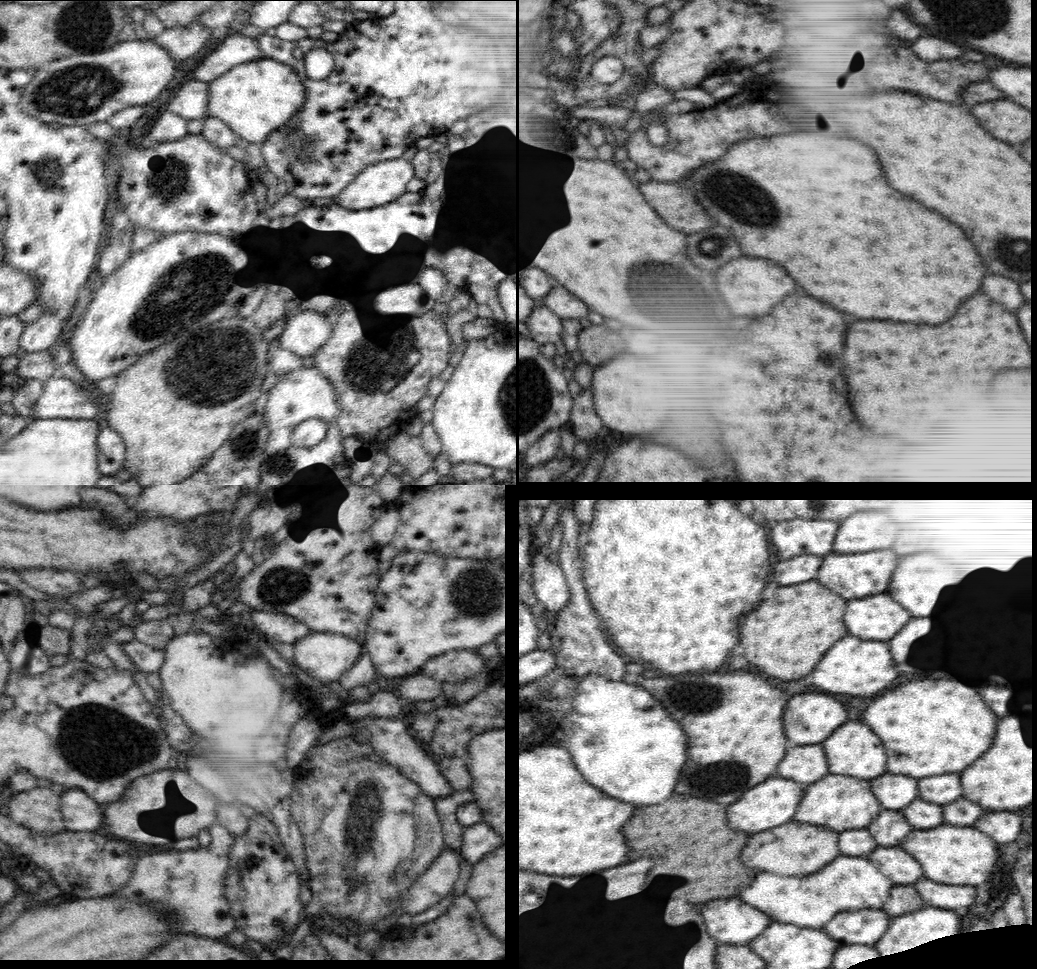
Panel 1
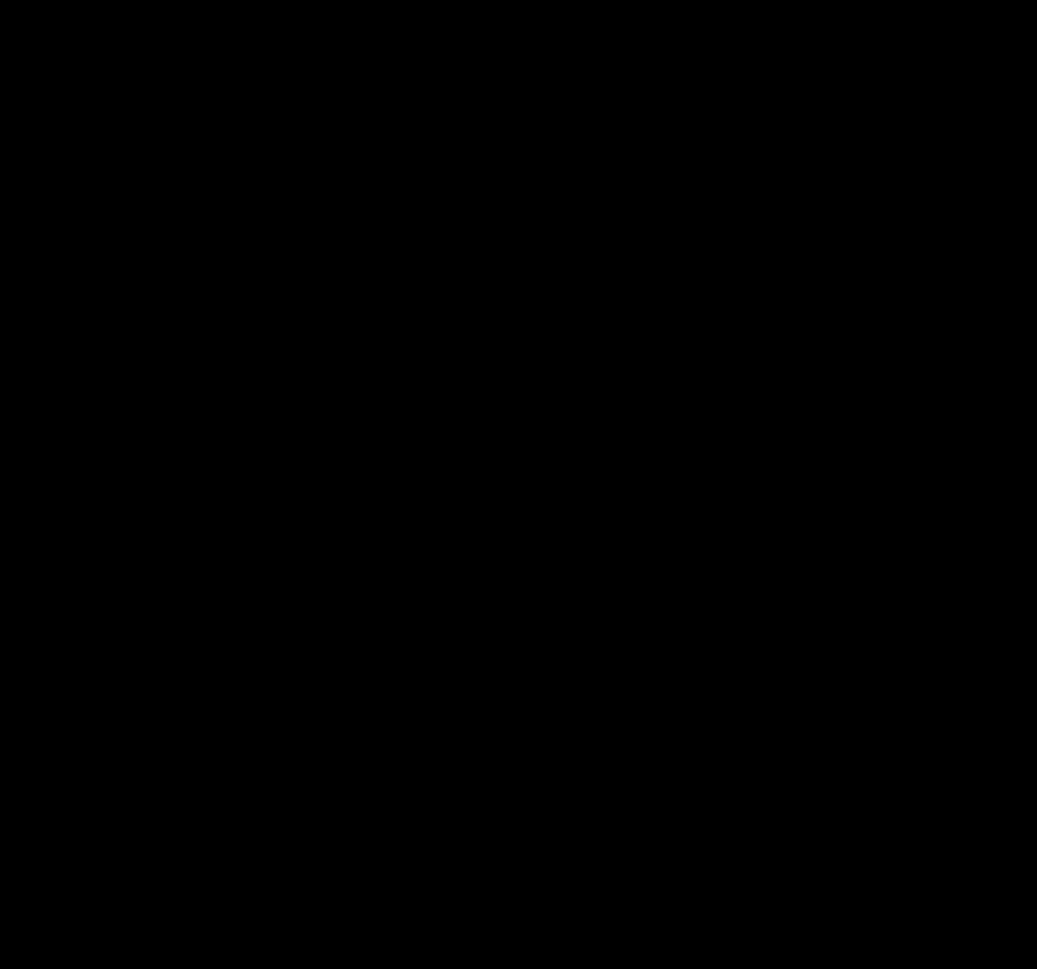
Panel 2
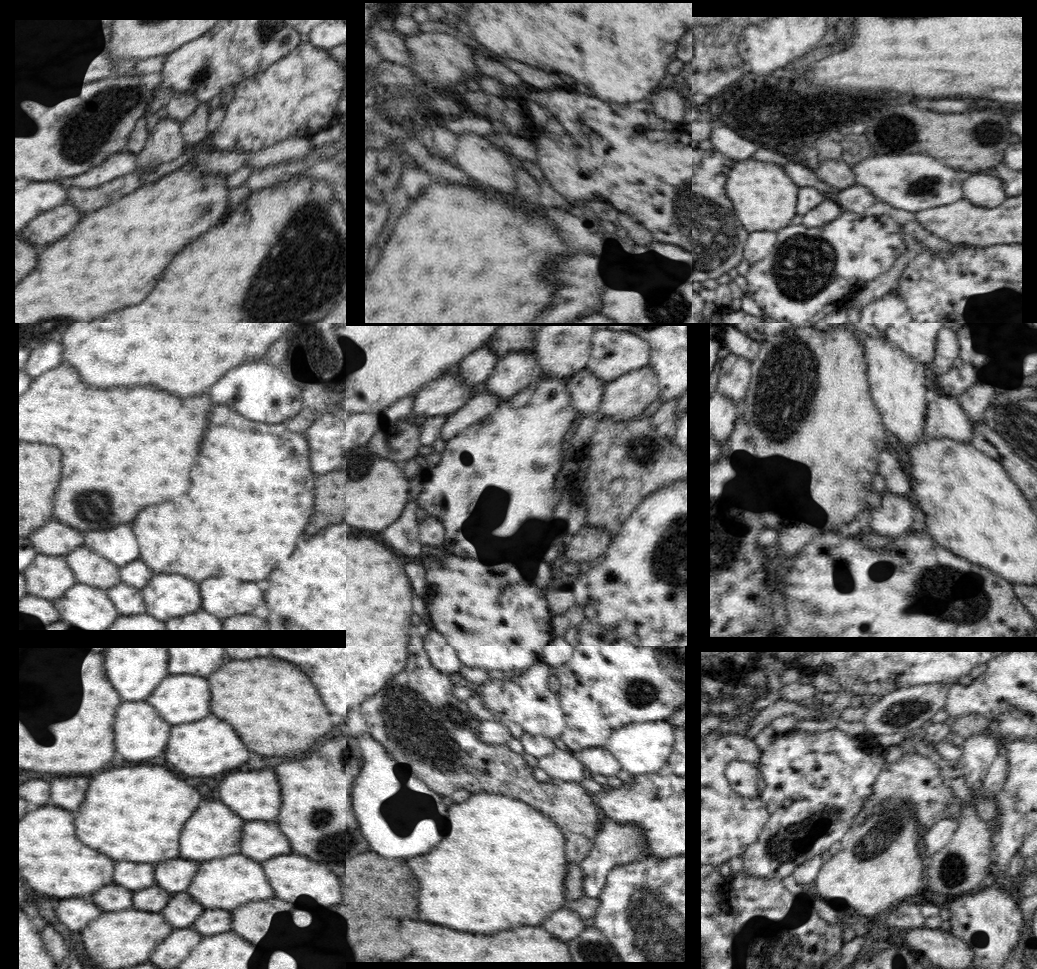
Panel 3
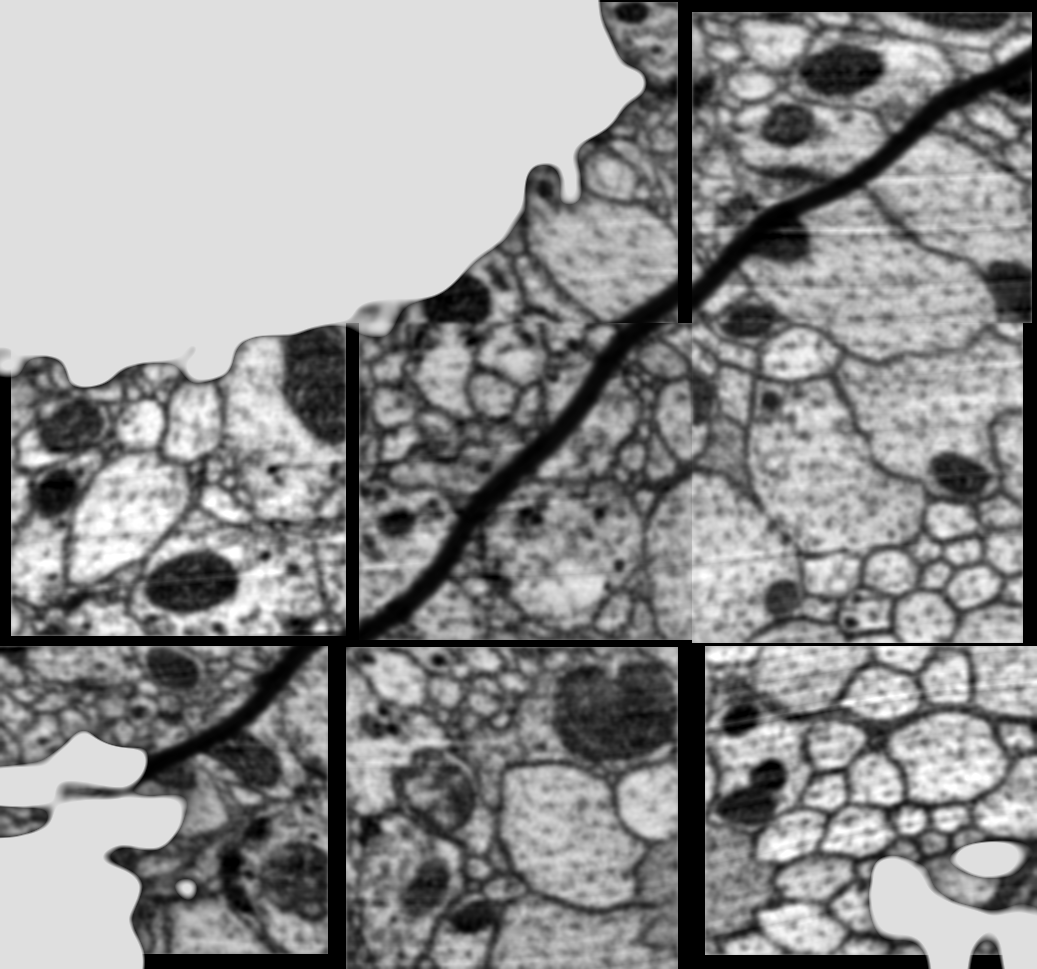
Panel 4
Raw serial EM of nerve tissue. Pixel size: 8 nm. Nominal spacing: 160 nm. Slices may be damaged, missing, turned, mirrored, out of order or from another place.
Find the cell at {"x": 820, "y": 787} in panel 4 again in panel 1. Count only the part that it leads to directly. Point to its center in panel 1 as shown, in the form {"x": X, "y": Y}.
{"x": 802, "y": 765}

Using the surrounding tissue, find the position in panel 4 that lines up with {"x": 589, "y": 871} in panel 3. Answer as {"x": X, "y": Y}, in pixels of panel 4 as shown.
{"x": 491, "y": 826}

